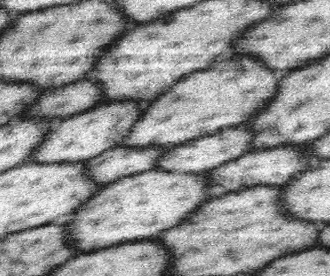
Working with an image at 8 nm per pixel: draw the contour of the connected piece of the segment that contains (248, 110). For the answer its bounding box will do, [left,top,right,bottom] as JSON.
[118,56,280,147]

